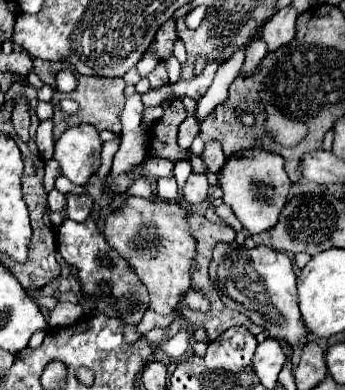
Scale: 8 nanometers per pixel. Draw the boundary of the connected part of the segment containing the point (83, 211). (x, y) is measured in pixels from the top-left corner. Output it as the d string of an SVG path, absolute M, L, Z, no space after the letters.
M66 194L66 200L68 200L66 216L70 220L76 220L76 222L84 222L94 208L94 200L90 194L80 194L80 196L78 194Z

